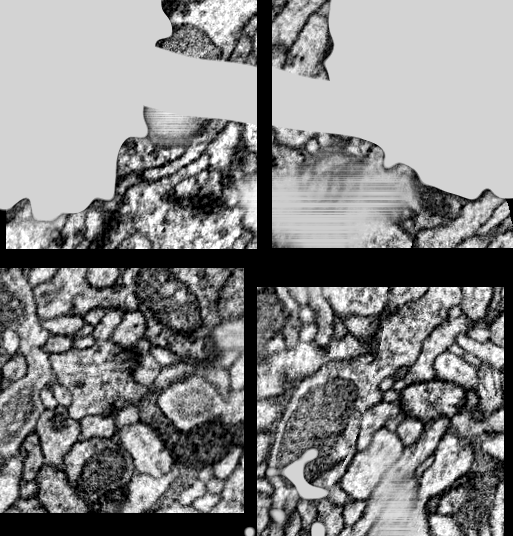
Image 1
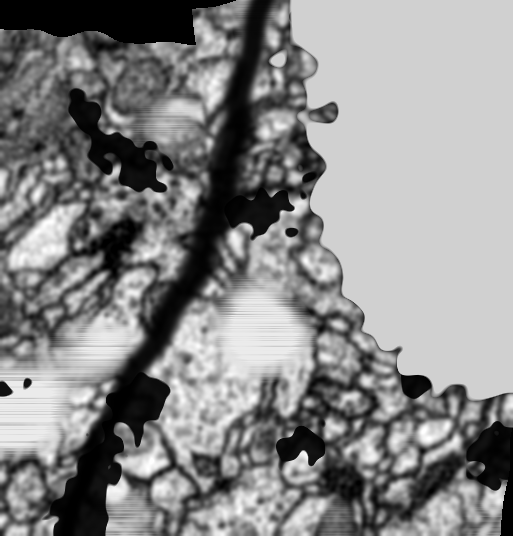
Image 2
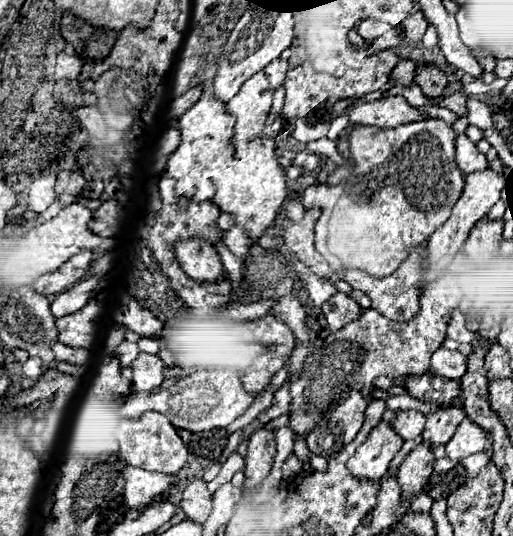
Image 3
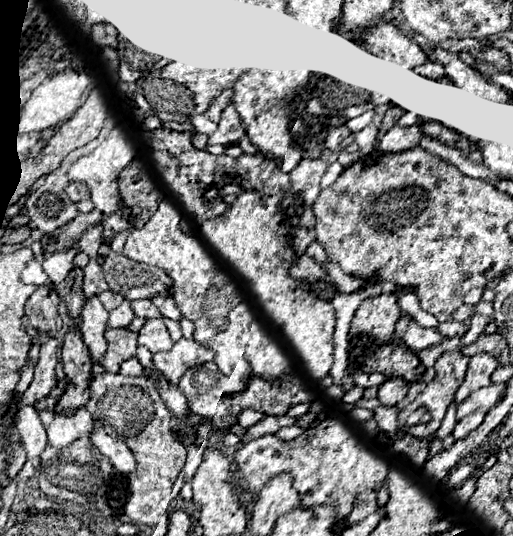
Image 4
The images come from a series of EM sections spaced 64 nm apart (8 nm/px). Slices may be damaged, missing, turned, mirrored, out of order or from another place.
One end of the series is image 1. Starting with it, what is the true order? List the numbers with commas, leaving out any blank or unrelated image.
1, 3, 2, 4

